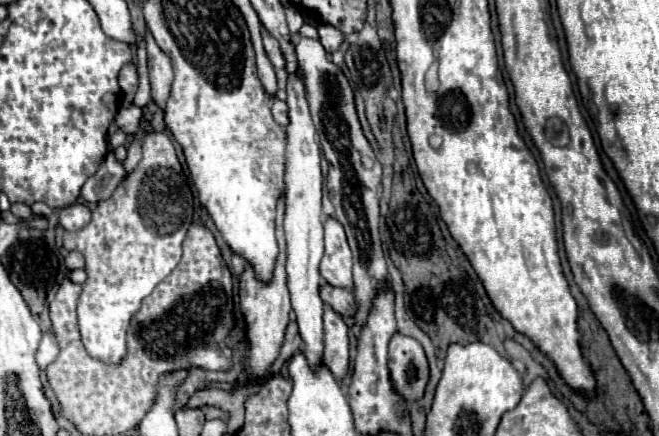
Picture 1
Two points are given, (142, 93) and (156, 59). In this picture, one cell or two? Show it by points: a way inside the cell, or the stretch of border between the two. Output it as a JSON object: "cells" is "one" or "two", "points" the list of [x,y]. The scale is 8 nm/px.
{"cells":"two","points":[[144,40],[146,42],[148,78],[150,83],[150,94],[152,100]]}

